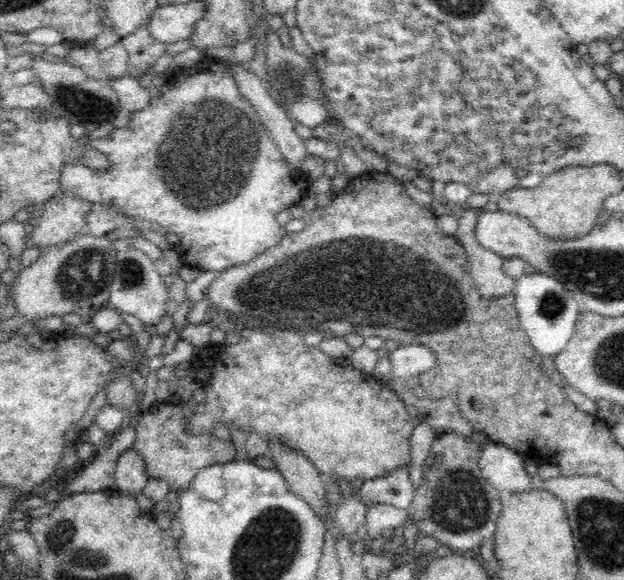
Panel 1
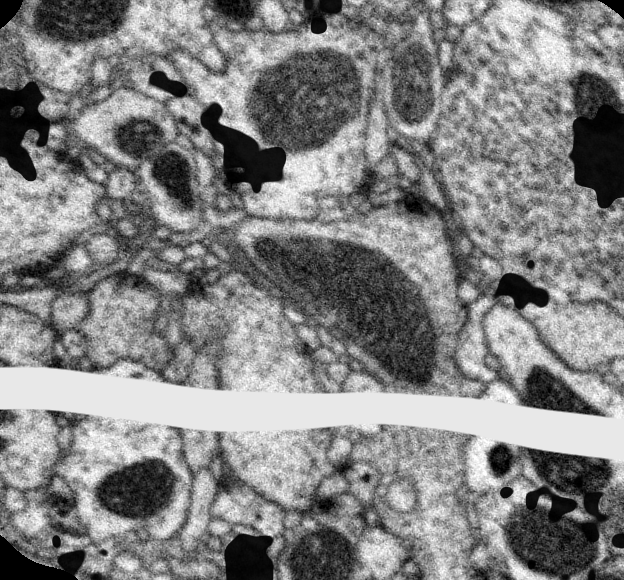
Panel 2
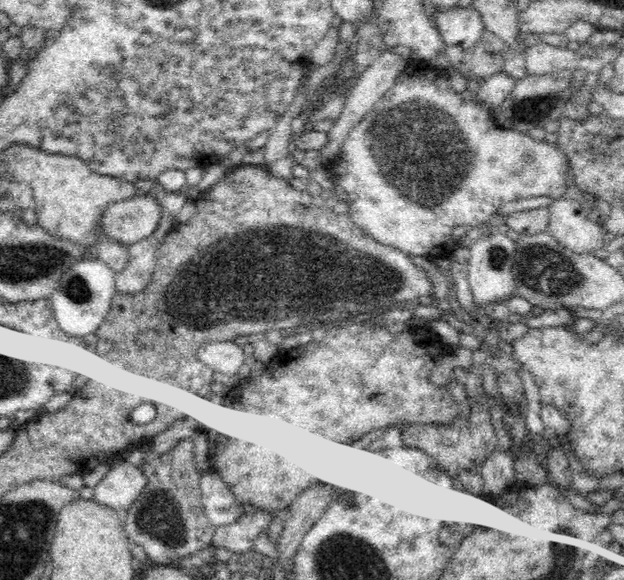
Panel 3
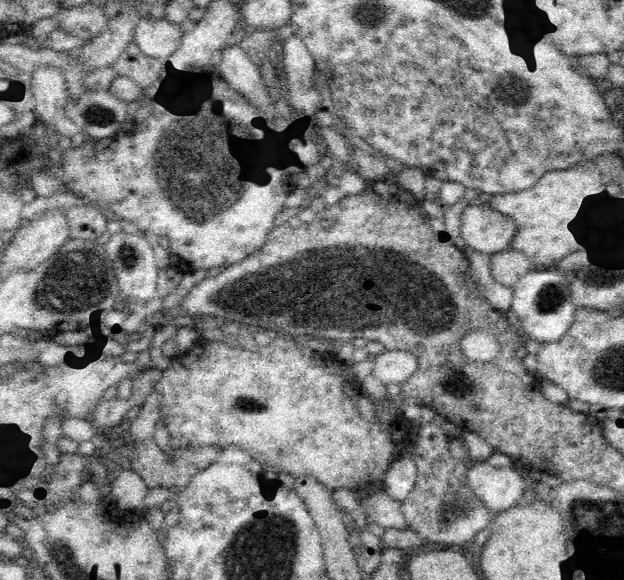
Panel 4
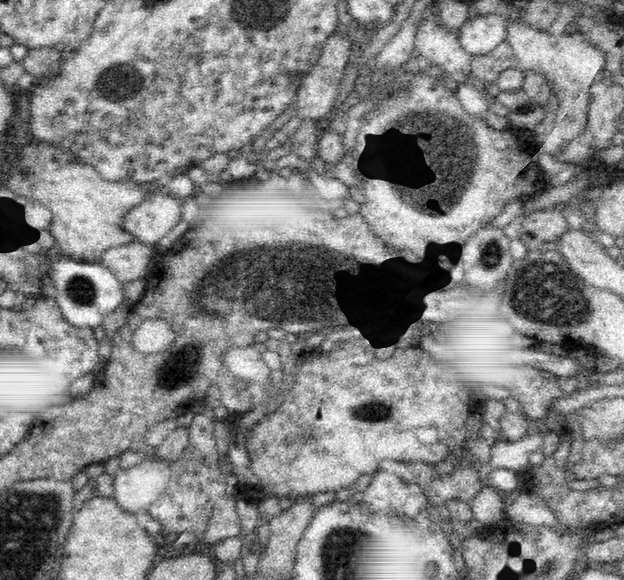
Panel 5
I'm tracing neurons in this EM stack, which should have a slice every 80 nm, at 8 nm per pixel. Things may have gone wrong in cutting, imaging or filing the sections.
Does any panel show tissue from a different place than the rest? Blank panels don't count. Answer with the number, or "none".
none

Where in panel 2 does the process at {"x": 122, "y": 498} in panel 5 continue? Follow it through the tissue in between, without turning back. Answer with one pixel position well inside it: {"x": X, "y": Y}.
{"x": 377, "y": 549}

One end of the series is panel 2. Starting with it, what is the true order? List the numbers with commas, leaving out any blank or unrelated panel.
2, 1, 3, 4, 5

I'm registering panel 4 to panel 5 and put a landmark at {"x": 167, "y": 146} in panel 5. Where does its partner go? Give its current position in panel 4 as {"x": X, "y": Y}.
{"x": 463, "y": 154}

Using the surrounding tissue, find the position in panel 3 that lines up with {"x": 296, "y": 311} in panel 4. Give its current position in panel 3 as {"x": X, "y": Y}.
{"x": 331, "y": 299}

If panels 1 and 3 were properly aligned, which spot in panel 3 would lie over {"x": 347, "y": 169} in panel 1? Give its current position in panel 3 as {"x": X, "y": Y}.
{"x": 280, "y": 158}

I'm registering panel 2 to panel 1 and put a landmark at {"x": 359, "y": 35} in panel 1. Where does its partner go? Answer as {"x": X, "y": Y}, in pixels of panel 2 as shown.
{"x": 493, "y": 90}

